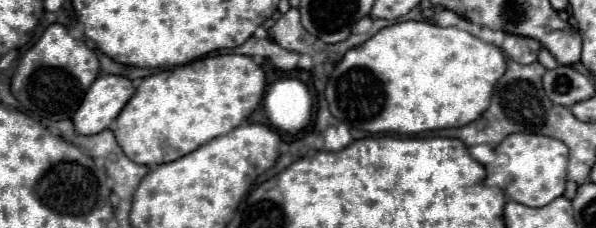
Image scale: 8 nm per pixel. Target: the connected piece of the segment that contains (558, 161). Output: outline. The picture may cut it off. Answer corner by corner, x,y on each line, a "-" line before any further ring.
533,133
509,135
497,149
495,159
485,166
487,185
499,185
505,193
527,207
543,207
553,199
561,197
565,191
565,169
567,169
569,149
565,143

